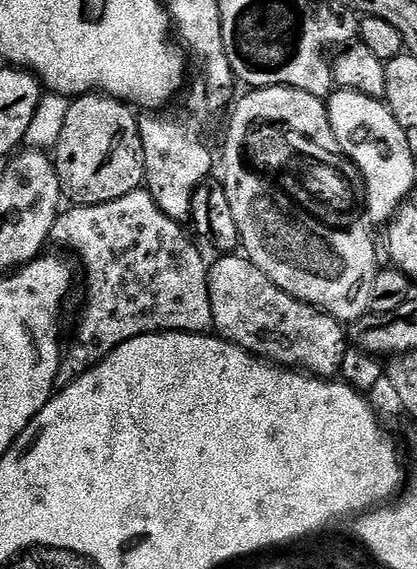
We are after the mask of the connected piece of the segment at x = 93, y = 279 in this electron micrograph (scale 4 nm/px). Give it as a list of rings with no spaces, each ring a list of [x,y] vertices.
[[[147,190],[114,198],[114,202],[72,206],[56,217],[51,243],[73,248],[80,255],[84,280],[88,283],[88,305],[72,332],[72,341],[69,344],[67,341],[66,351],[60,357],[57,389],[70,386],[82,374],[101,364],[115,348],[122,346],[122,342],[130,342],[130,338],[162,332],[208,334],[213,331],[209,265],[206,260],[204,264],[203,254],[196,249],[197,241],[180,228],[183,228],[181,221],[171,220],[162,214],[158,202],[154,202]]]

